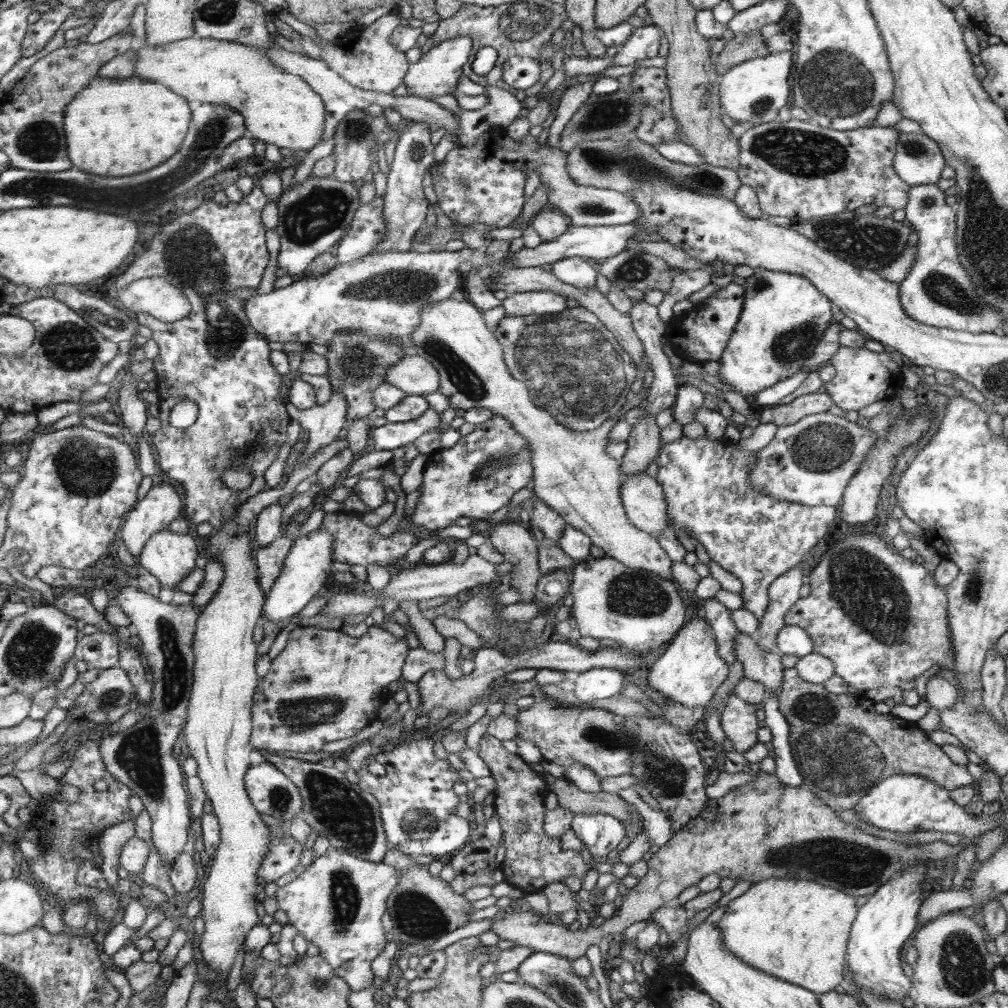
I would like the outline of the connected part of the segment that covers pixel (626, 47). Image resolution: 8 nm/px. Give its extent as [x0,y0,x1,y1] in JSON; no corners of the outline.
[612,25,661,66]

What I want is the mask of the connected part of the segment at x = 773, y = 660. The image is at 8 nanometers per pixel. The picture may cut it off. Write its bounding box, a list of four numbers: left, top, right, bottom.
[734,632,784,695]

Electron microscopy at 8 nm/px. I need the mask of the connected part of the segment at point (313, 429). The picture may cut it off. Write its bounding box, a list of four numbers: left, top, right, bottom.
[289,390,347,462]

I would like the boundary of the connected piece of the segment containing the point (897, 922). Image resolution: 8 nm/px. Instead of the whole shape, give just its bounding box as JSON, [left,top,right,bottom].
[845,864,926,1000]

